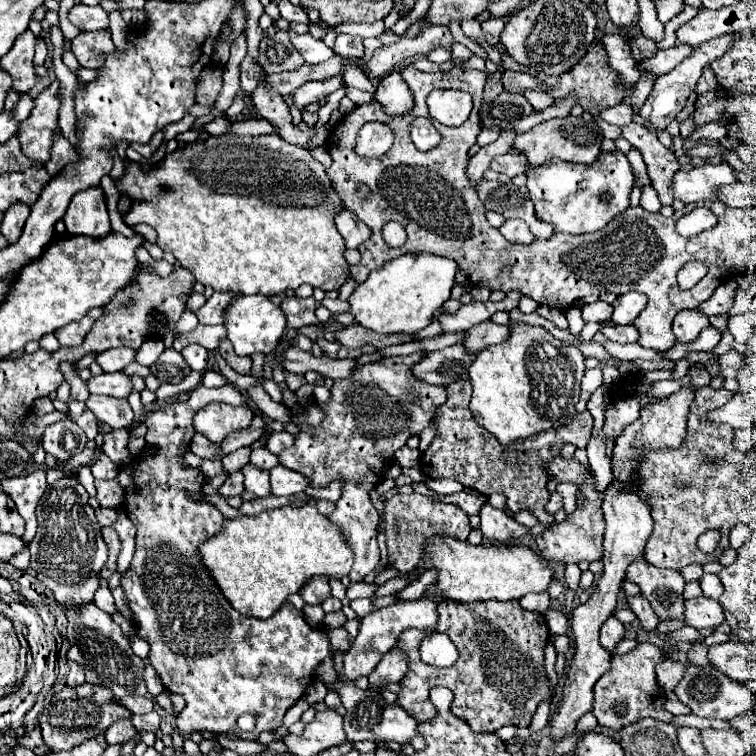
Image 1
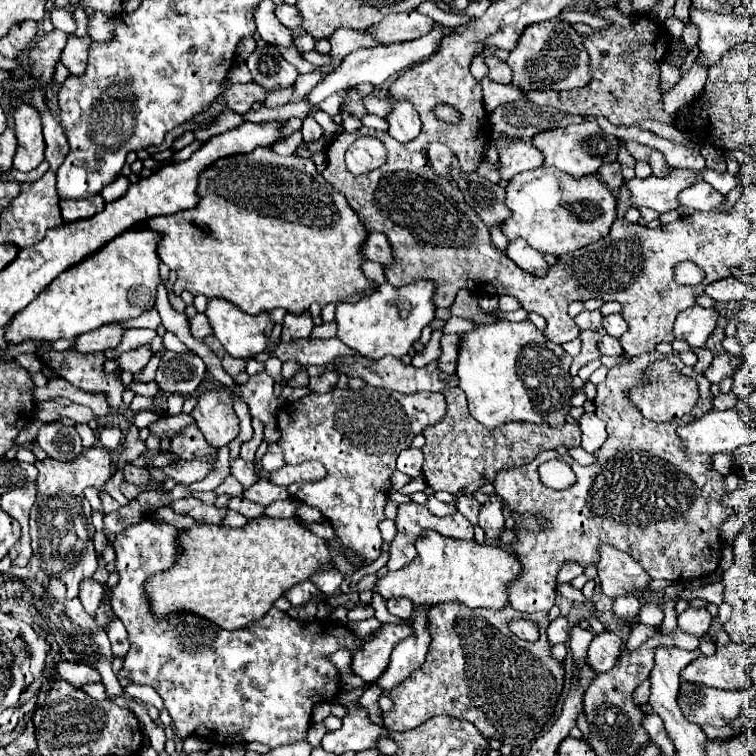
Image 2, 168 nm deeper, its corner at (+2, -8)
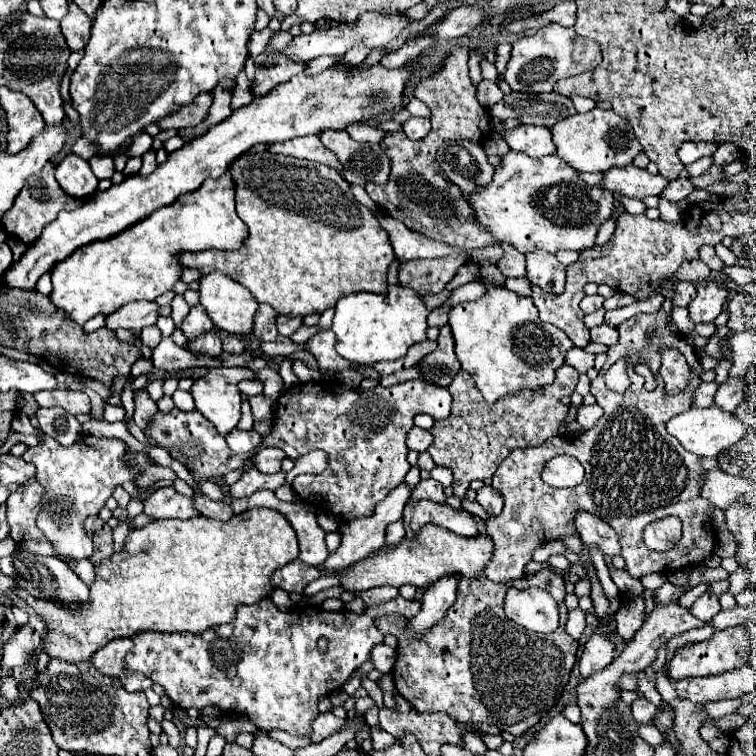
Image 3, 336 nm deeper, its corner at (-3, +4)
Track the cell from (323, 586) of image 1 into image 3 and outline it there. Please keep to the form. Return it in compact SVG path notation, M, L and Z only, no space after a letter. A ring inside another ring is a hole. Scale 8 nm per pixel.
M294 560L292 564L286 564L282 568L278 568L274 574L272 574L272 582L276 588L282 588L286 592L304 592L304 588L322 576L322 570L320 568L314 568L314 566L308 566L304 564L302 560Z

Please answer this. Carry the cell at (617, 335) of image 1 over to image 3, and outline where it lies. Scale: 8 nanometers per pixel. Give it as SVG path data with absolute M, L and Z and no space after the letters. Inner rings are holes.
M606 324L592 328L590 334L592 334L592 342L600 342L606 346L612 346L618 342L618 330L612 326L606 326Z

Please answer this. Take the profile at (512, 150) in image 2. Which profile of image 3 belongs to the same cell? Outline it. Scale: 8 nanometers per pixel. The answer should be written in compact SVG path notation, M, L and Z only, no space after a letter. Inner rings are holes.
M498 124L496 132L506 140L510 150L524 152L532 158L540 158L540 156L548 156L556 152L552 134L544 126L522 126L520 124L512 130L506 130L504 124Z

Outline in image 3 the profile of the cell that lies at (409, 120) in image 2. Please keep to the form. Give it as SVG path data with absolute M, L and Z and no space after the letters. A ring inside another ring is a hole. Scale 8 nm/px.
M412 116L410 120L406 120L406 122L402 124L402 130L404 130L404 134L406 134L408 138L420 140L420 138L424 138L424 136L430 132L430 120L420 118L420 116Z

